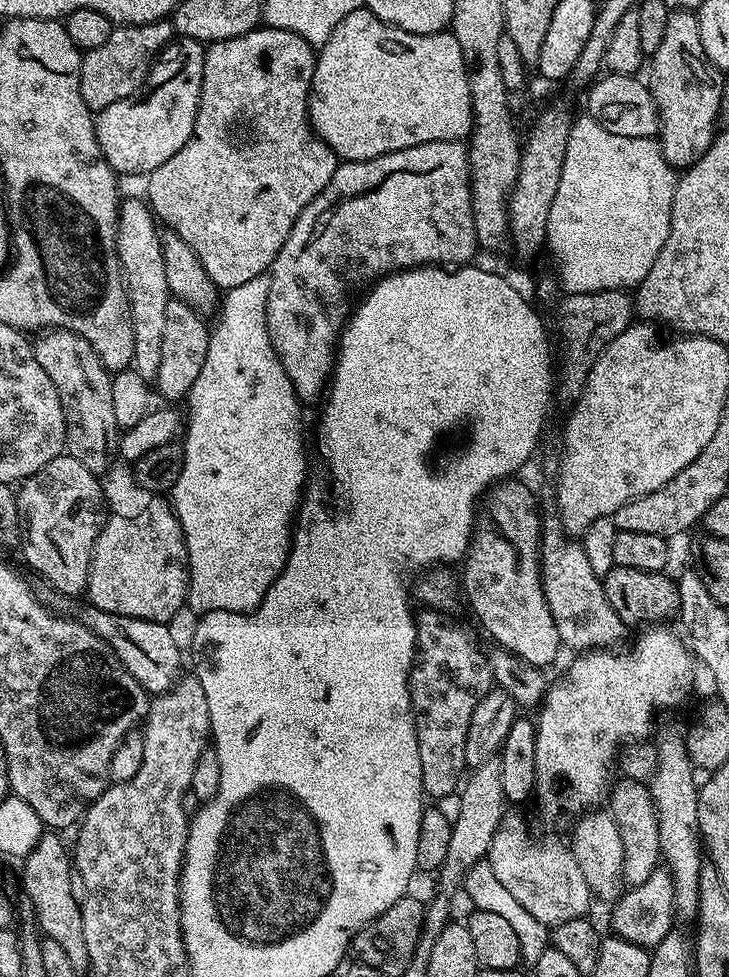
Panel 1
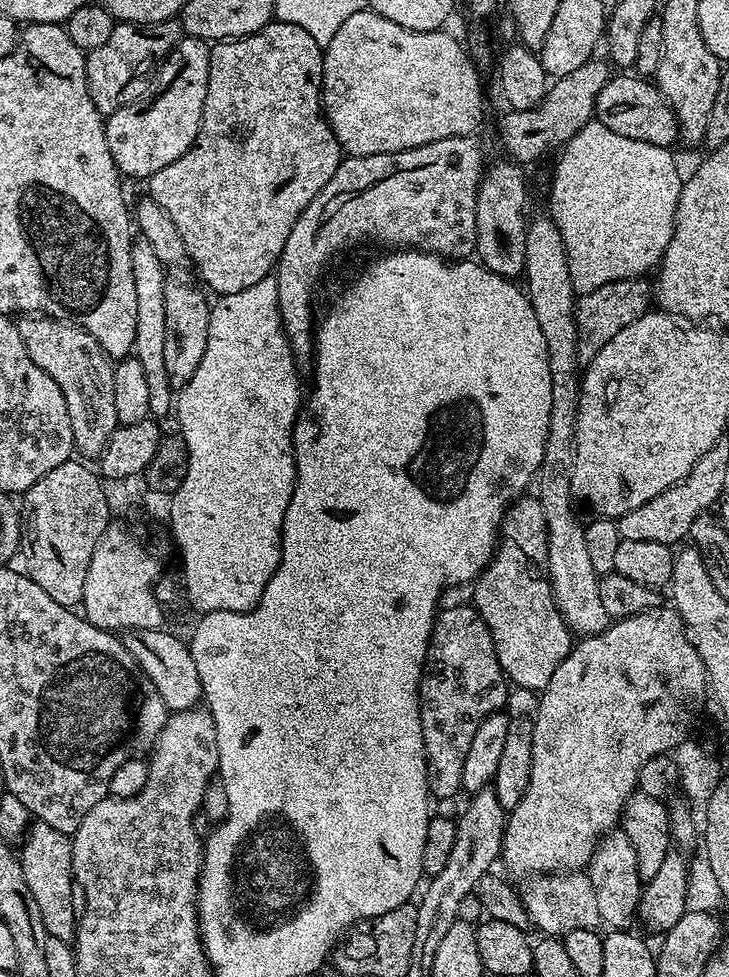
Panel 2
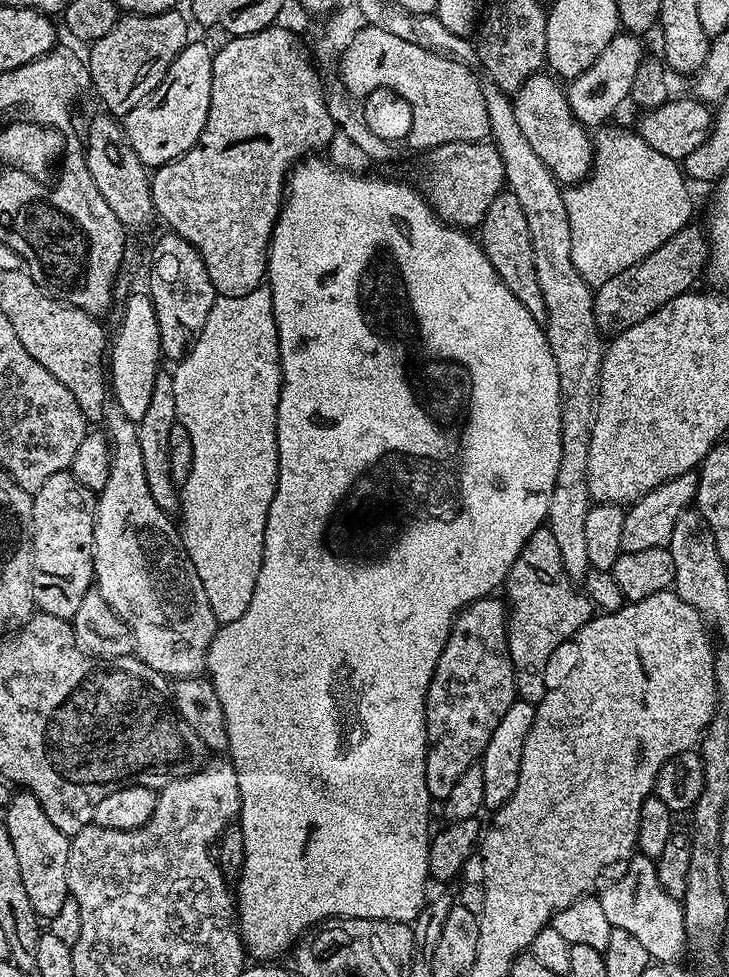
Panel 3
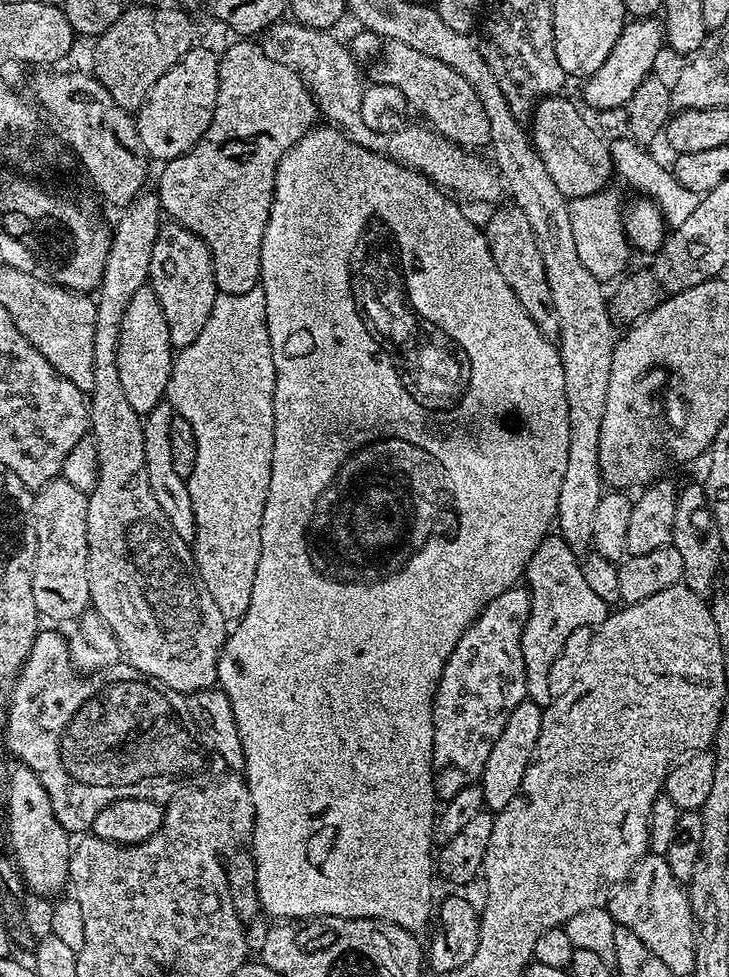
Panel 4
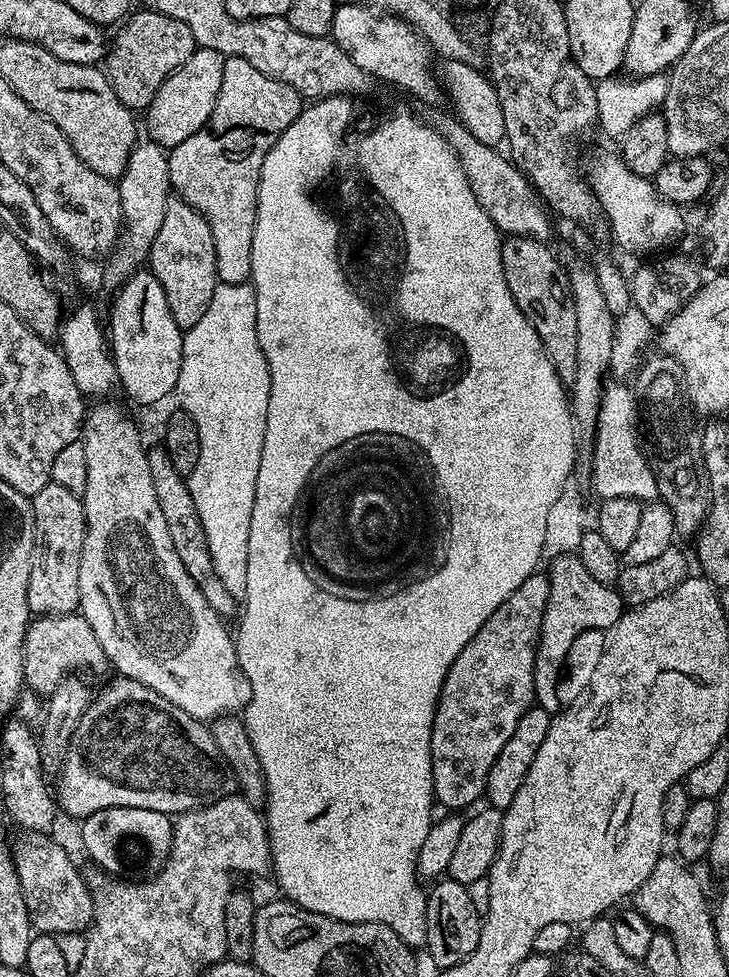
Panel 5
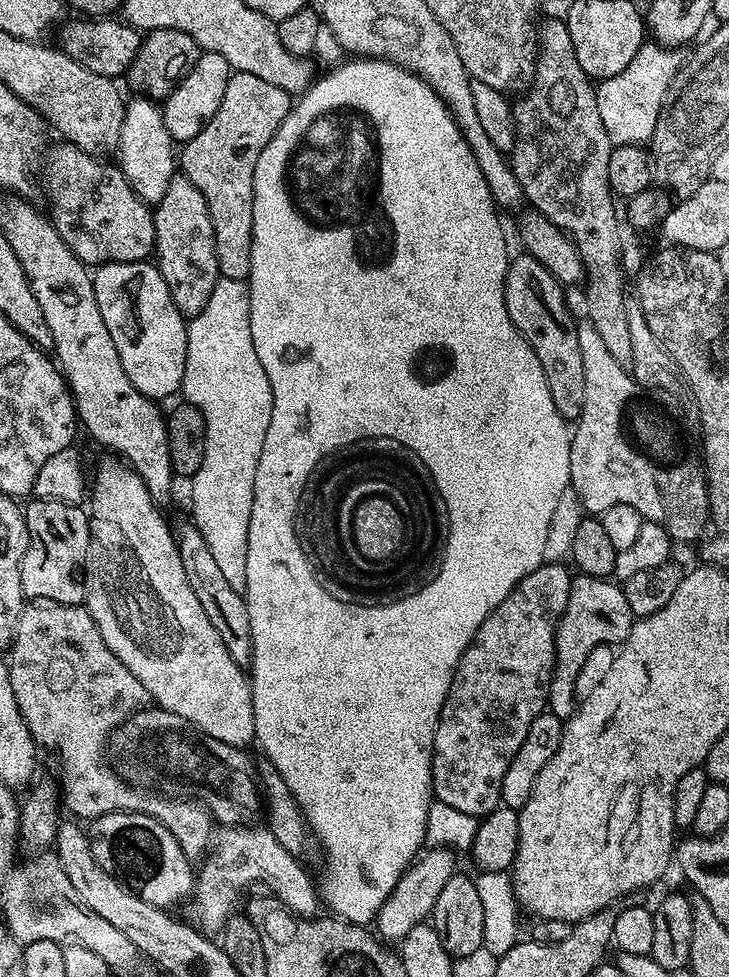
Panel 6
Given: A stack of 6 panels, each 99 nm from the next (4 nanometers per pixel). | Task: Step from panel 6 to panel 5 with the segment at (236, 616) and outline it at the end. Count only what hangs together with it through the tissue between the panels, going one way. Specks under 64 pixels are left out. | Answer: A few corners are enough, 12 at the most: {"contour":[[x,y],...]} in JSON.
{"contour":[[163,446],[150,478],[186,574],[222,617],[238,602],[214,571],[188,481]]}

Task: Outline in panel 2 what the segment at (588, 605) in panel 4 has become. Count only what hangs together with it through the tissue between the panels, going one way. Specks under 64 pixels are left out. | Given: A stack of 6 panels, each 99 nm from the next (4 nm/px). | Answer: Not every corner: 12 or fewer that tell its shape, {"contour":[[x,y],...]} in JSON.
{"contour":[[535,495],[507,512],[471,603],[513,685],[572,651]]}

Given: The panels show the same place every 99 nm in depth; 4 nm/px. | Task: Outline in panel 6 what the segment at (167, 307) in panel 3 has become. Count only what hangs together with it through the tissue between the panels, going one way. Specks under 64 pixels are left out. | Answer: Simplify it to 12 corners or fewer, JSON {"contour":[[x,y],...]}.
{"contour":[[174,175],[154,205],[154,263],[185,318],[221,277],[202,190]]}

